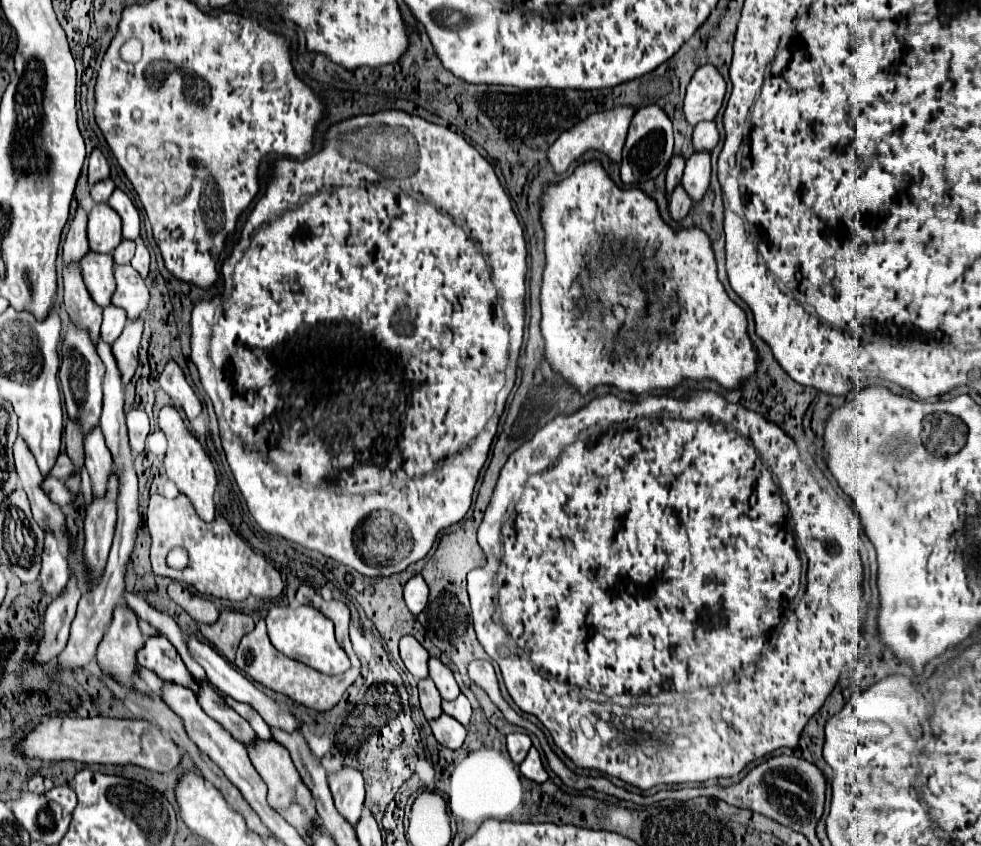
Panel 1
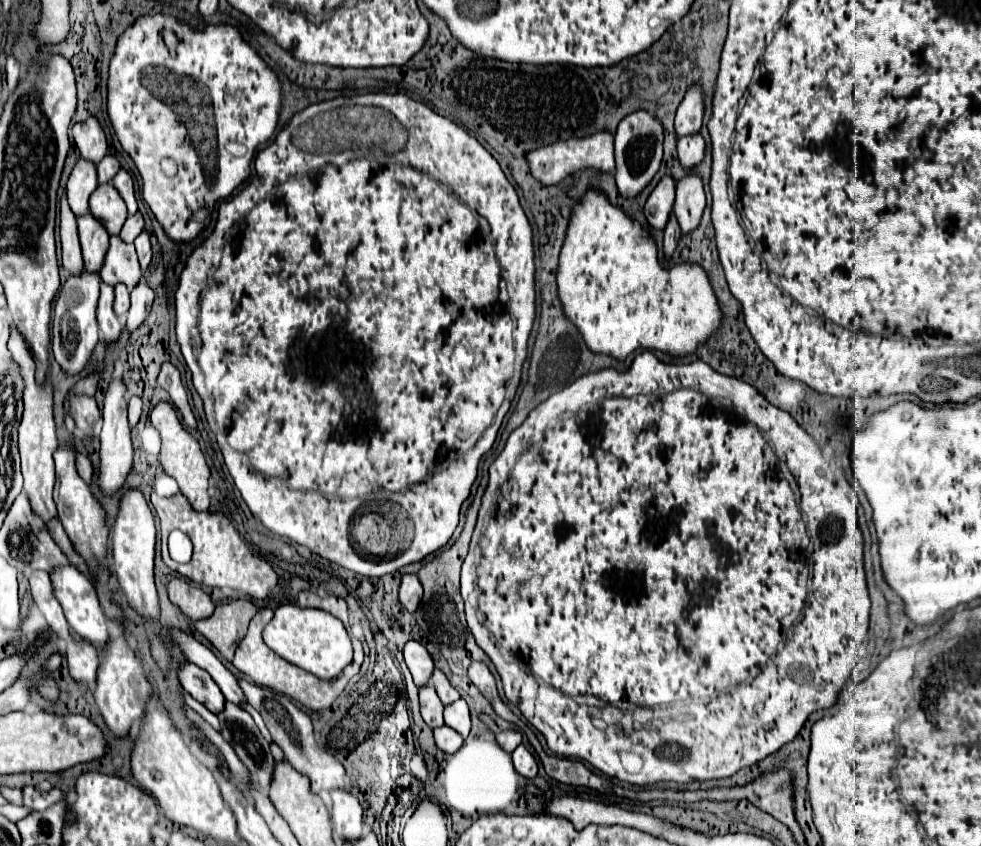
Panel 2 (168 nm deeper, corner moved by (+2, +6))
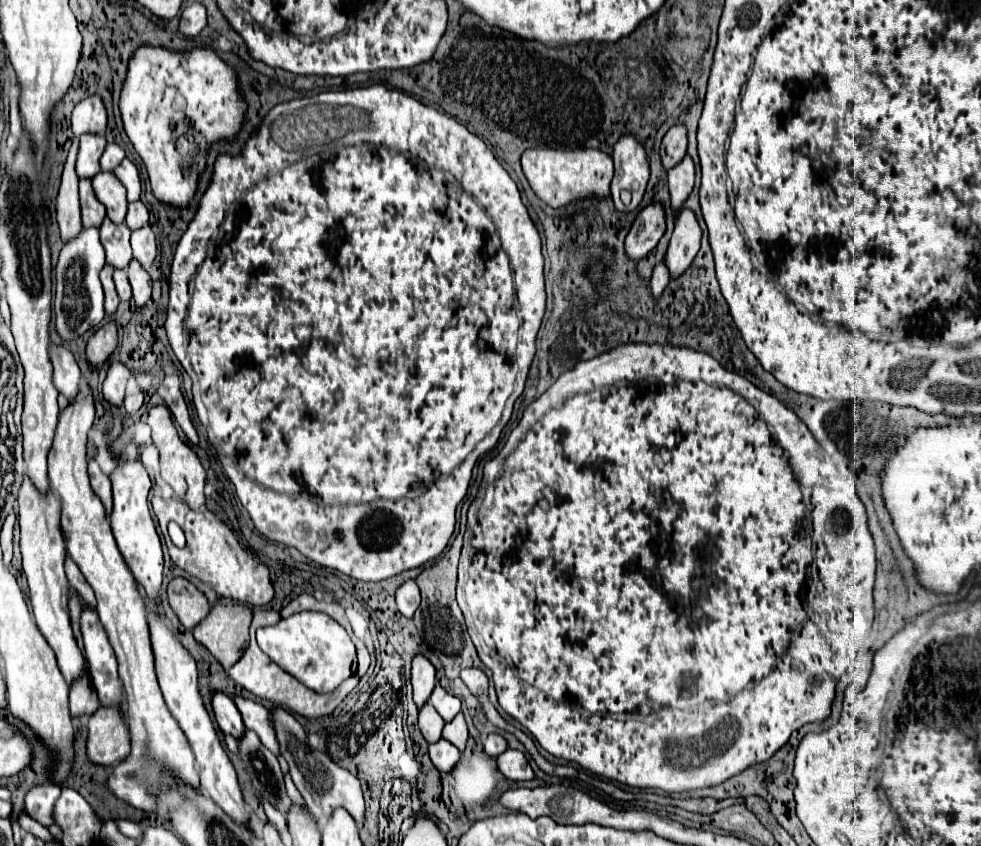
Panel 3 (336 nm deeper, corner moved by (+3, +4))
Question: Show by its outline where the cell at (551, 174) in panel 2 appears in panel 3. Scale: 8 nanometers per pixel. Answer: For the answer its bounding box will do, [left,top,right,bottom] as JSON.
[521,148,613,208]

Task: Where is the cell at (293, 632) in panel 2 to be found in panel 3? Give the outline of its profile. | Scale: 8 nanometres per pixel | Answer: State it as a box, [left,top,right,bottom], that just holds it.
[257,612,357,694]

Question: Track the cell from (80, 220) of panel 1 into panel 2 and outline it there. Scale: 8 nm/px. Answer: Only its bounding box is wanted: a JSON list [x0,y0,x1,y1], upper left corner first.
[66,160,98,218]

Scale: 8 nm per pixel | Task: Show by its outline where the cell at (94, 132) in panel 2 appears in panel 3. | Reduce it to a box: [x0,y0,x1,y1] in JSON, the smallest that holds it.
[71,94,107,136]

